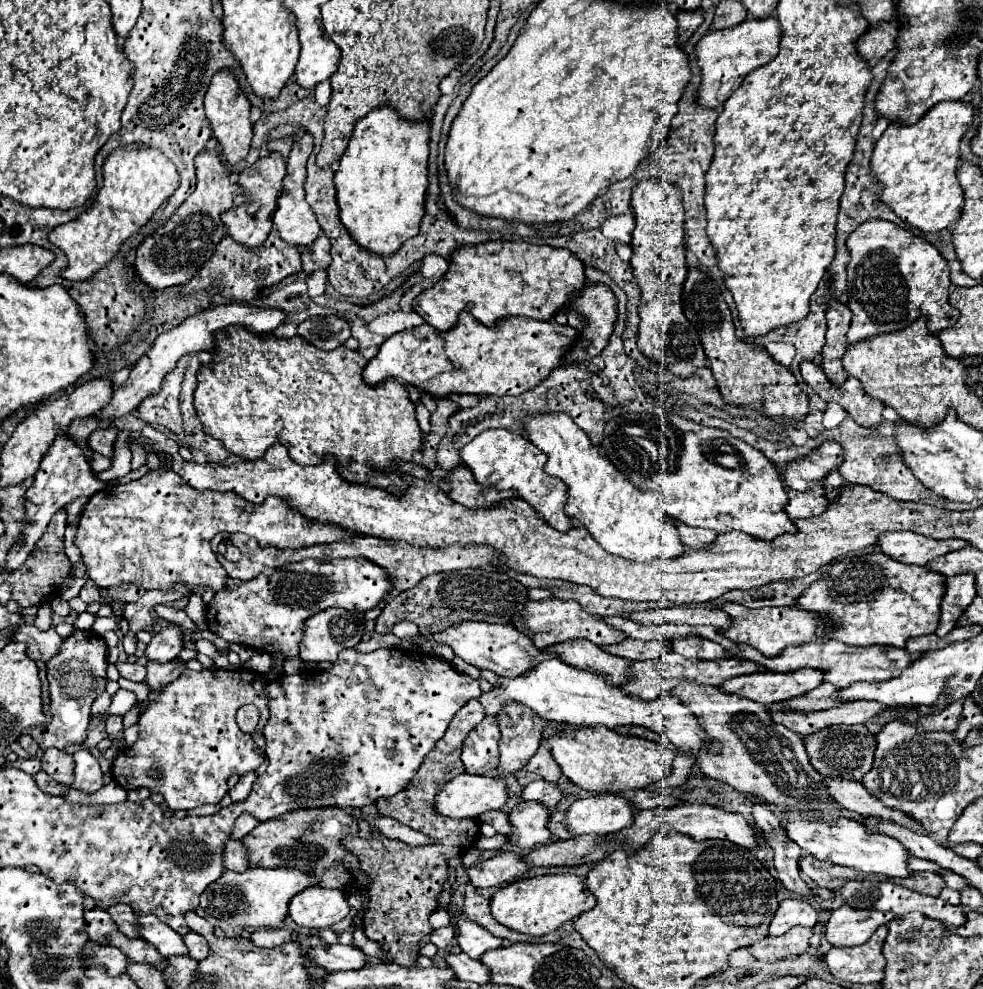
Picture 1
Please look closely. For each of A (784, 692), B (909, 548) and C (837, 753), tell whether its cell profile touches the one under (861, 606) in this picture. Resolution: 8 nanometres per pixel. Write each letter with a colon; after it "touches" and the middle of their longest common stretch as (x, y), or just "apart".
A: apart
B: touches (899, 560)
C: apart

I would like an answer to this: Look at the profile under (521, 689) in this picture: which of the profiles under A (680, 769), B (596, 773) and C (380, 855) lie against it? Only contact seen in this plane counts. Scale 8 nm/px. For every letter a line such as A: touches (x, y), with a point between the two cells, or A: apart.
A: touches (685, 752)
B: touches (589, 725)
C: touches (482, 706)

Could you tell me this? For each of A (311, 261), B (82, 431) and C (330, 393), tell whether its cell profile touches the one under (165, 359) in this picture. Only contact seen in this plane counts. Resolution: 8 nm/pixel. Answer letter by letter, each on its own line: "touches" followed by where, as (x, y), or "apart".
A: apart
B: touches (103, 419)
C: touches (233, 325)

